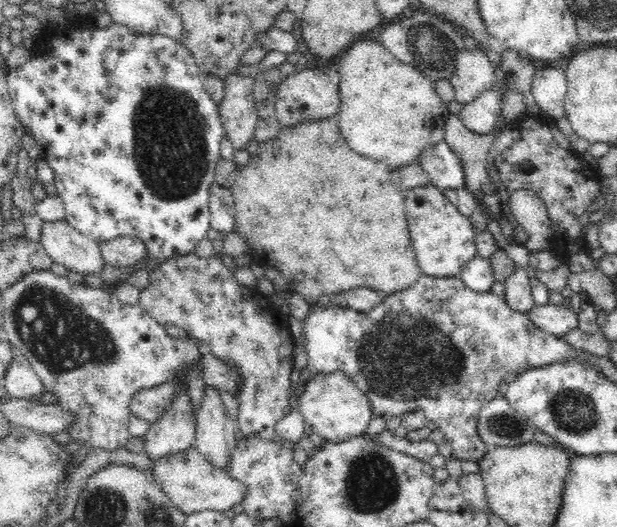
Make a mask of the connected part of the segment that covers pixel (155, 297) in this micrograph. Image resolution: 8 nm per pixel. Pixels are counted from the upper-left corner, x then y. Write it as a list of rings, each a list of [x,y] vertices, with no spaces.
[[[194,252],[173,256],[158,268],[149,269],[149,284],[141,289],[138,304],[161,326],[179,326],[195,340],[207,344],[213,356],[234,368],[242,378],[236,394],[239,430],[245,437],[259,437],[272,441],[275,424],[291,412],[291,375],[293,372],[294,339],[286,317],[273,302],[268,302],[256,290],[240,284],[233,272],[223,263],[220,255],[199,257]]]

